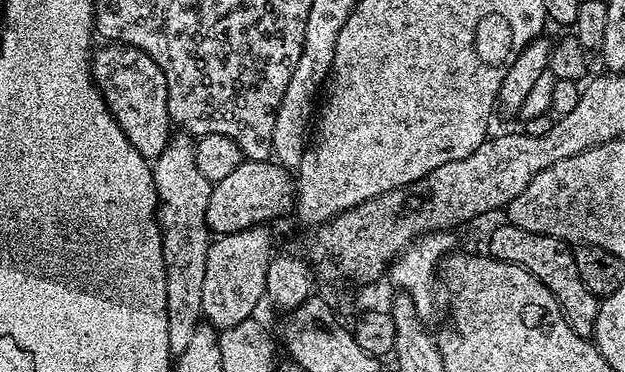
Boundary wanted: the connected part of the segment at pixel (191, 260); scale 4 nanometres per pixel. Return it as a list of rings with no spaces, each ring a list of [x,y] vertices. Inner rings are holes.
[[[188,133],[170,137],[167,148],[152,163],[157,193],[157,223],[161,229],[161,247],[167,276],[167,336],[172,355],[183,353],[203,320],[203,281],[211,231],[207,224],[207,200],[213,183],[199,172],[195,162],[196,145]]]

